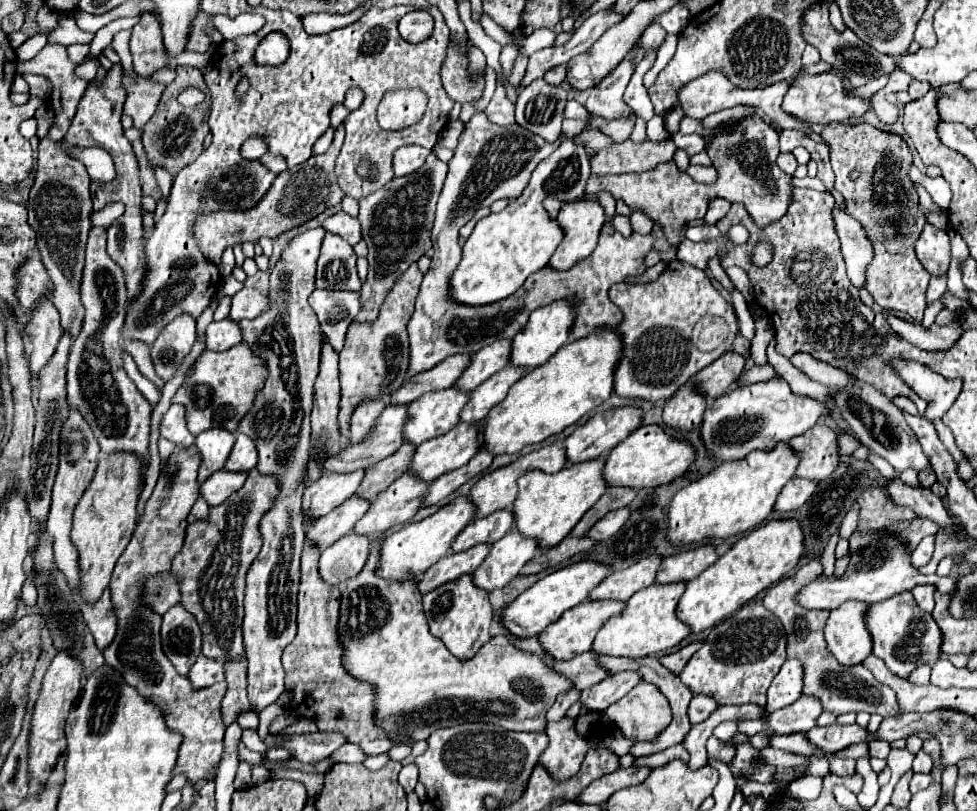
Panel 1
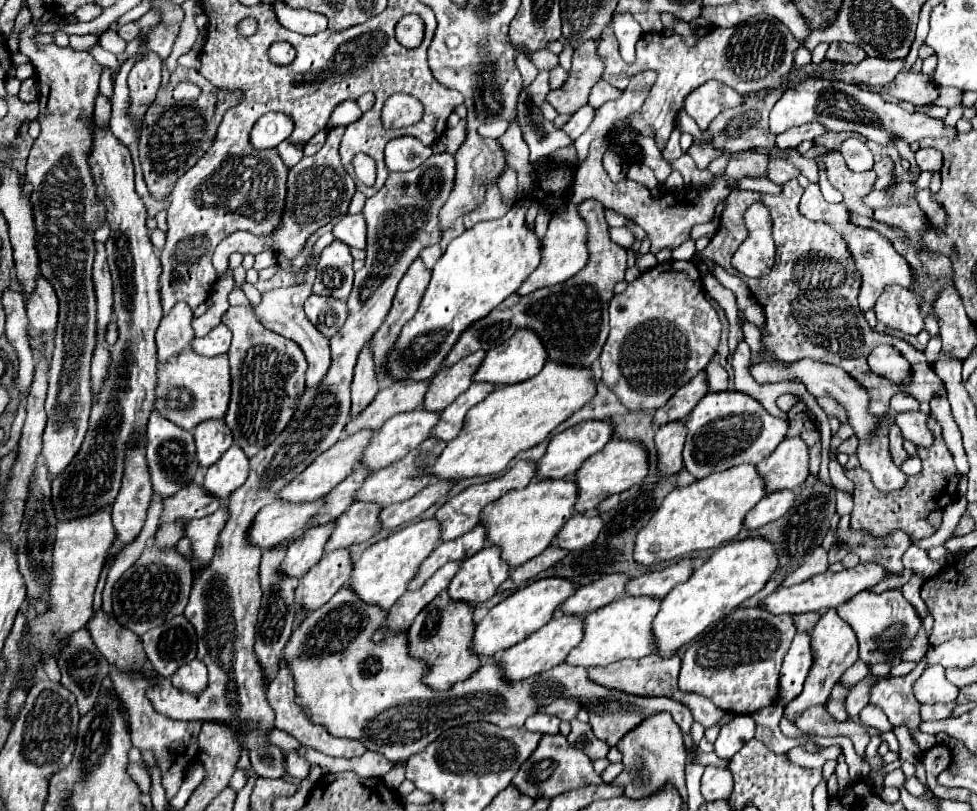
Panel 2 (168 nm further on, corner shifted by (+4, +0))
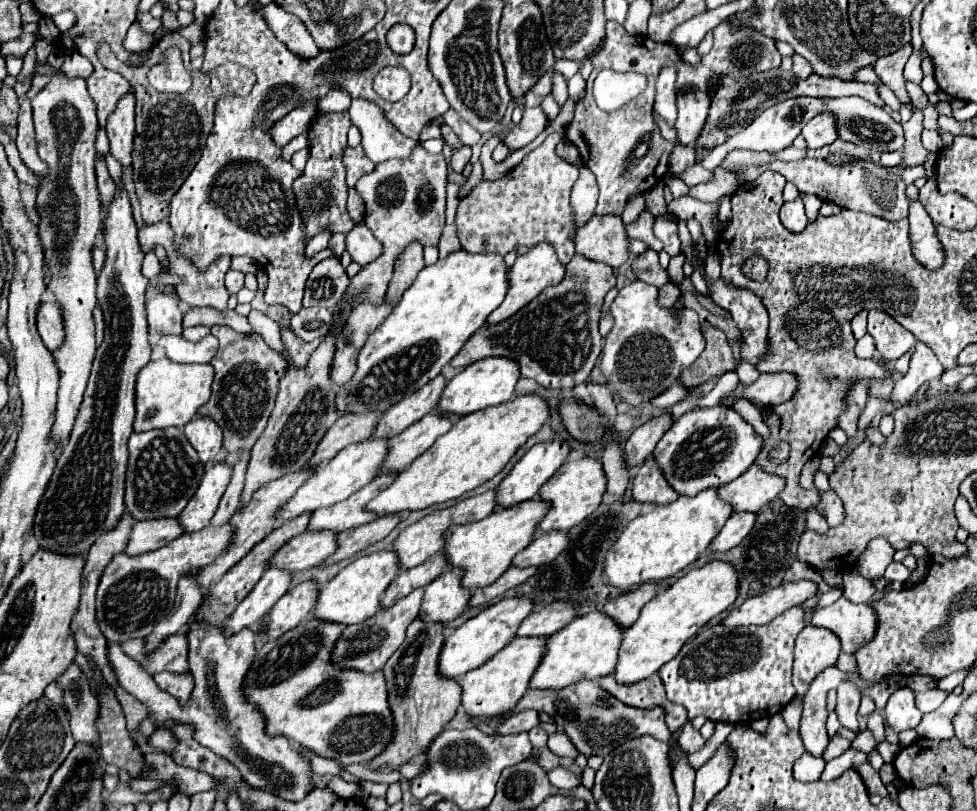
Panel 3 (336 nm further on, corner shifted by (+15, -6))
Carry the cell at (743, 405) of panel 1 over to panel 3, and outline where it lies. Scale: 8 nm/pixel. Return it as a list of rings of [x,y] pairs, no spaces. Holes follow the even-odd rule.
[[[696,407],[684,413],[662,435],[654,449],[654,459],[664,471],[666,481],[680,495],[696,495],[708,487],[722,487],[740,477],[756,461],[764,439],[728,407]]]

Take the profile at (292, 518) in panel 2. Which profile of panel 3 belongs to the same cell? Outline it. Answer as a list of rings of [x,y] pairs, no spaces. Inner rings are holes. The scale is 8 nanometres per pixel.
[[[204,527],[196,533],[184,533],[170,541],[166,547],[148,551],[144,555],[116,555],[102,573],[96,593],[96,621],[108,641],[128,641],[134,637],[146,637],[154,631],[156,623],[172,611],[176,601],[176,583],[184,571],[206,567],[222,555],[232,543],[234,527]]]

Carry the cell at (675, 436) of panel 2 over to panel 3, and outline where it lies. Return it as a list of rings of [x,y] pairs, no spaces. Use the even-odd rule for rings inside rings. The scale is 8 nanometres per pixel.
[[[648,457],[640,467],[632,483],[632,495],[636,501],[656,501],[658,505],[674,501],[678,495],[668,487],[668,481],[664,479],[660,465],[654,457]]]

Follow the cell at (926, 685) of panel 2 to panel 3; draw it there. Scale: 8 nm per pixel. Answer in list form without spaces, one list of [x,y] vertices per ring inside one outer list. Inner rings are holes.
[[[900,687],[890,695],[886,705],[886,723],[892,729],[896,731],[912,729],[920,723],[920,719],[922,713],[914,703],[914,691],[910,687]]]

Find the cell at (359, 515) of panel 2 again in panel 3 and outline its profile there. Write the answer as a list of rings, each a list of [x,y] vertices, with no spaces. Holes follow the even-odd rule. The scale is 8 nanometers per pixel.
[[[306,531],[302,535],[296,535],[276,553],[270,563],[286,567],[290,571],[316,567],[336,553],[336,535],[338,533],[334,531]]]

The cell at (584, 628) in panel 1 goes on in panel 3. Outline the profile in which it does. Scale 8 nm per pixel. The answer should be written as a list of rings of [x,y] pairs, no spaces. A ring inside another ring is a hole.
[[[516,637],[510,645],[498,651],[482,667],[468,671],[462,677],[462,707],[466,715],[482,719],[482,717],[496,717],[512,709],[528,689],[532,671],[536,671],[536,667],[540,665],[546,645],[548,637]]]

